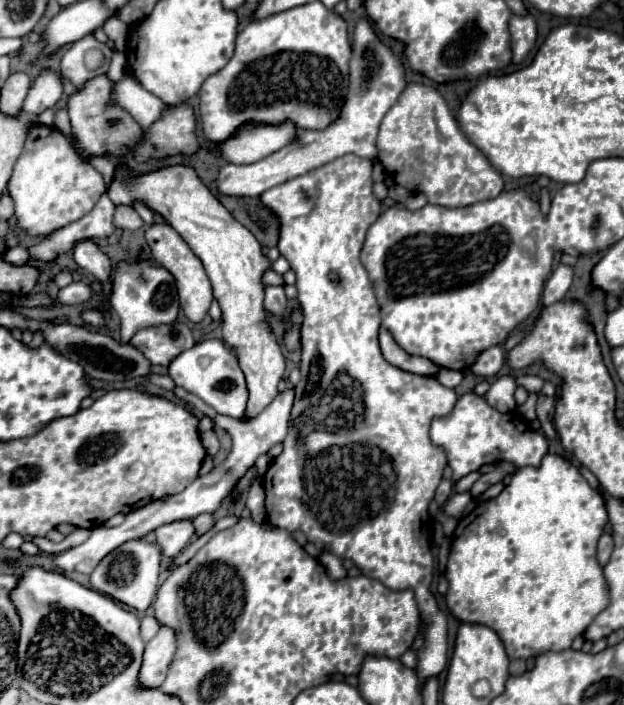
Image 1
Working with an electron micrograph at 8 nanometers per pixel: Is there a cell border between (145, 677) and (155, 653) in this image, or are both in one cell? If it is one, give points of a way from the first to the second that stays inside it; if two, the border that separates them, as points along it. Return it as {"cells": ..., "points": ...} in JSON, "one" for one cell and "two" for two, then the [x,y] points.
{"cells":"one","points":[[155,665]]}

